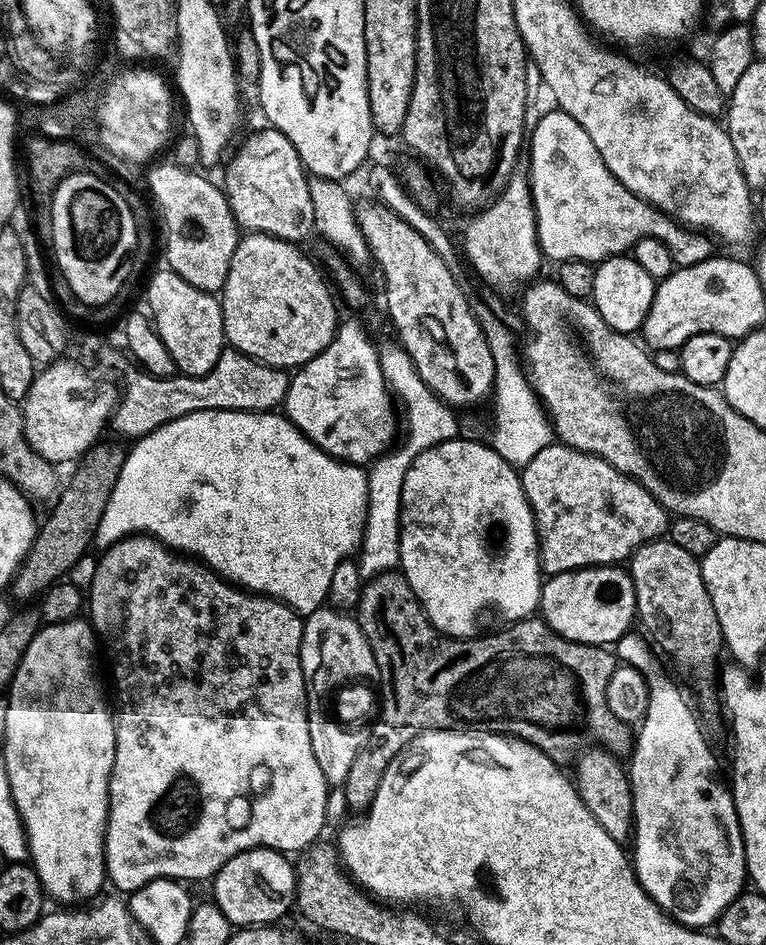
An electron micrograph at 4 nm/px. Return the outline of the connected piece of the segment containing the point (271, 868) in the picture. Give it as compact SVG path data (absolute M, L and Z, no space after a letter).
M251 848L245 852L234 854L216 872L212 884L211 899L220 907L222 914L230 918L234 926L272 926L288 912L288 907L293 907L296 898L296 873L298 871L295 863L291 864L289 857L276 848Z

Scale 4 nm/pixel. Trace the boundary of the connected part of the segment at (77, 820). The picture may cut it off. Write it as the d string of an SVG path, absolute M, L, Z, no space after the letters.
M77 618L74 620L67 620L66 622L58 622L57 624L44 624L36 637L30 642L27 649L20 660L20 664L16 668L15 674L12 676L12 681L7 687L6 691L6 722L5 722L5 734L2 737L2 743L4 743L4 752L2 752L2 758L6 762L6 774L8 775L8 781L12 787L12 801L16 803L16 809L20 815L20 820L24 823L24 835L28 837L28 854L30 857L30 863L33 868L36 869L38 878L40 879L40 885L44 887L45 893L49 897L52 896L56 900L64 900L60 902L88 902L93 898L101 895L100 887L106 884L106 869L104 867L104 825L108 822L108 783L110 782L110 774L112 773L112 767L114 766L114 758L116 757L116 721L114 719L113 709L104 701L104 692L100 689L100 680L96 677L96 664L92 661L92 651L98 648L98 640L94 635L94 629L87 619Z

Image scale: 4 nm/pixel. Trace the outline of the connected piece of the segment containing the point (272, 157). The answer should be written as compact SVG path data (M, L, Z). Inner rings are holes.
M264 126L261 132L246 137L244 145L234 152L224 172L222 191L237 225L248 232L265 232L267 236L293 242L313 235L316 223L308 189L309 173L290 138L277 128Z

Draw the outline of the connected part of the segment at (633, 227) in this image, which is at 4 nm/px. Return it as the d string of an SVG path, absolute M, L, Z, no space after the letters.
M554 111L548 113L539 122L538 126L530 134L530 147L526 152L526 160L528 156L528 170L526 169L526 177L529 186L532 188L533 209L536 211L537 222L537 242L540 246L540 251L552 262L559 262L562 260L587 260L589 262L599 262L608 259L610 256L618 256L627 253L629 250L635 248L636 243L644 236L653 236L658 238L661 242L670 249L672 257L676 259L677 265L683 266L686 264L697 264L703 260L709 260L714 255L714 248L712 248L713 241L709 239L703 231L689 230L684 225L679 224L672 217L667 216L664 212L659 212L657 208L647 204L642 198L638 198L630 190L626 190L626 186L622 186L622 182L618 182L618 178L614 178L614 174L610 174L610 170L606 166L606 162L602 162L602 154L598 154L598 146L594 146L594 142L590 142L590 134L586 134L586 130L582 130L582 126L578 126L578 122L574 122L574 118L570 118L570 114L562 111Z

